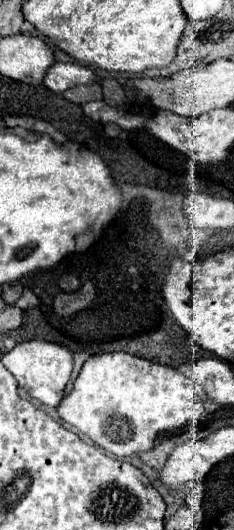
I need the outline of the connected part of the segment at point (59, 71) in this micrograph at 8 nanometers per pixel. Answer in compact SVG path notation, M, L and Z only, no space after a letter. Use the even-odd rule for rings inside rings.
M56 62L46 70L44 76L44 86L56 94L62 94L66 88L72 88L72 84L90 84L90 82L94 82L94 72L72 62L68 64Z

